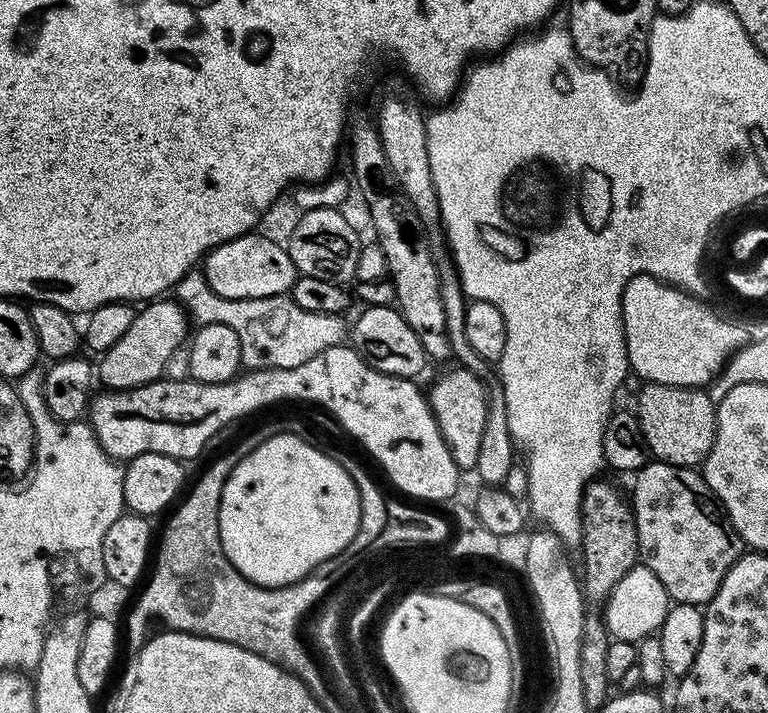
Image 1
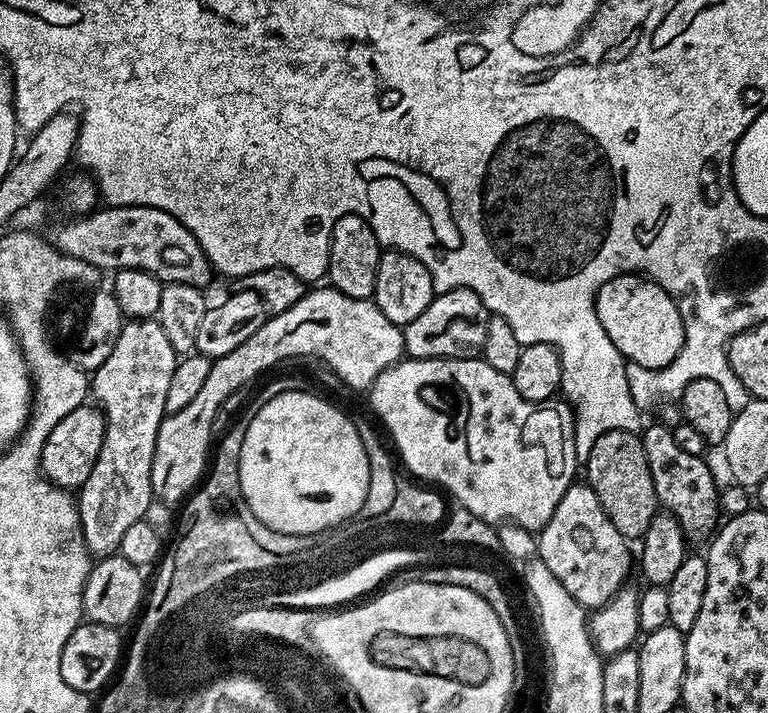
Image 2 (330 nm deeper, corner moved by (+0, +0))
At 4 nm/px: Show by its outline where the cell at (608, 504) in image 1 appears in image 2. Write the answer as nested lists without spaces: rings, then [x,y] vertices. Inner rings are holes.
[[[621,428],[602,434],[602,438],[598,438],[598,442],[594,442],[590,450],[586,467],[588,467],[586,482],[592,487],[594,494],[598,494],[598,502],[602,502],[602,510],[606,510],[610,522],[614,522],[614,530],[618,530],[618,534],[622,534],[629,542],[643,538],[650,522],[656,517],[658,501],[654,490],[654,478],[650,474],[650,466],[646,462],[646,450],[642,446],[640,436]]]

